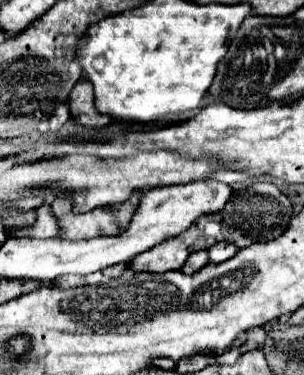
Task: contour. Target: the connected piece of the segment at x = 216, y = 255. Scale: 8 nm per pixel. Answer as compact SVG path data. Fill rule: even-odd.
M215 243L211 249L207 249L209 253L209 263L223 263L227 259L231 259L237 253L237 247L233 247L233 243Z

